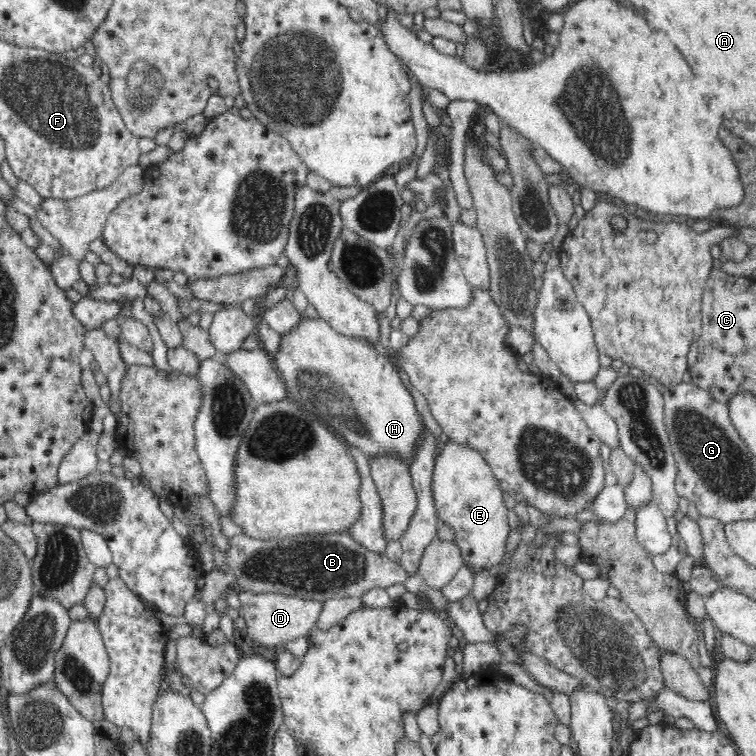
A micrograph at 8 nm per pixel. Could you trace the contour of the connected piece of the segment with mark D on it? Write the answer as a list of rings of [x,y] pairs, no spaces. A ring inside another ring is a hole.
[[[246,591],[238,595],[242,602],[240,610],[246,621],[246,633],[250,639],[264,647],[276,647],[278,644],[287,644],[297,637],[306,636],[312,628],[317,626],[317,620],[324,608],[324,604],[320,602],[291,595],[254,594]]]

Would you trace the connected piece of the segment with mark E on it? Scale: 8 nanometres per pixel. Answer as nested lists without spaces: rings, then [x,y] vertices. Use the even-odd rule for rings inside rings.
[[[449,439],[435,458],[432,492],[440,523],[453,528],[454,543],[458,545],[464,565],[476,573],[498,566],[505,553],[506,538],[510,532],[502,494],[505,487],[492,474],[484,457],[470,445]]]

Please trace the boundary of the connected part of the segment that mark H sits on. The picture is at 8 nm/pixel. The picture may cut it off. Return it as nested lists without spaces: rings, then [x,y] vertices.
[[[303,316],[291,331],[280,335],[274,362],[280,376],[286,380],[288,398],[346,445],[358,447],[368,458],[386,452],[398,452],[400,459],[410,466],[425,425],[414,406],[412,395],[388,357],[362,340],[336,332],[320,316],[315,319]]]

